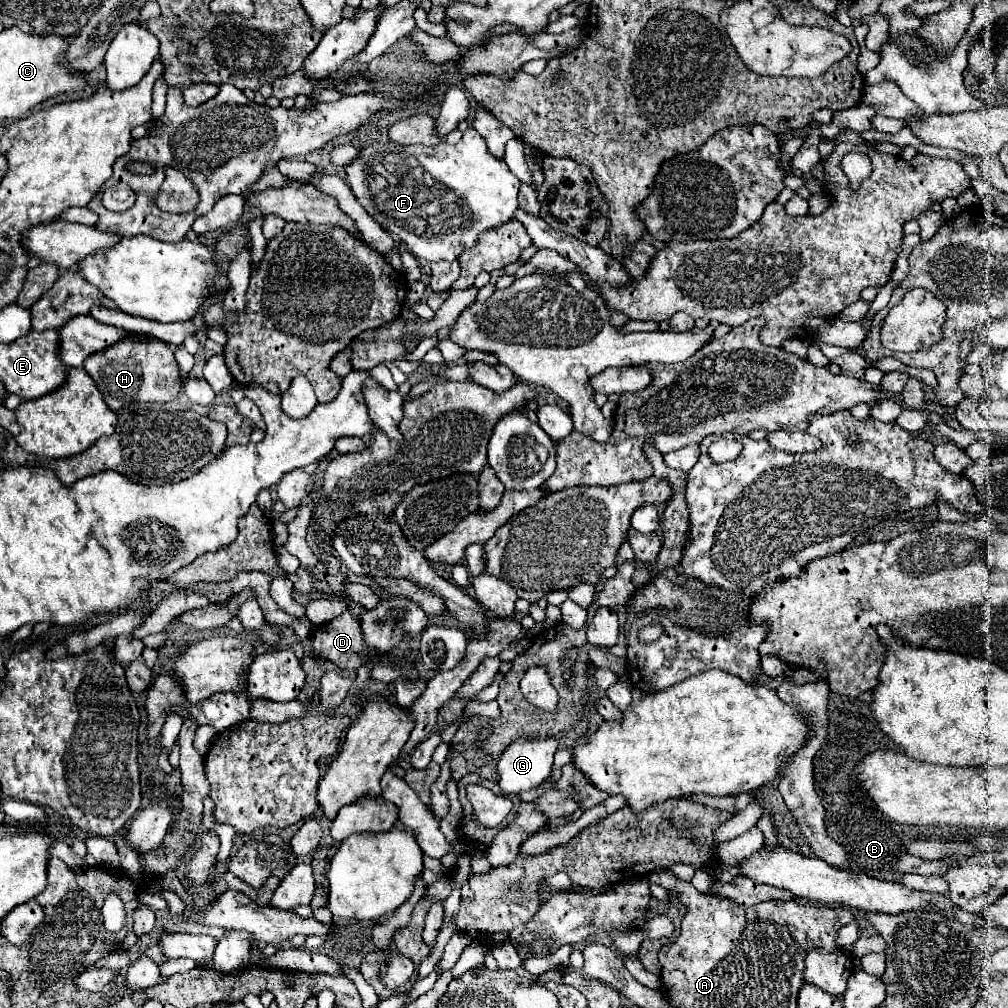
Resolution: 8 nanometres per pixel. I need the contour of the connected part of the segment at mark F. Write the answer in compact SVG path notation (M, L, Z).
M469 127L457 145L449 145L441 141L431 151L423 145L397 145L397 143L381 143L375 141L363 149L355 161L345 165L345 175L351 191L355 193L357 201L363 209L389 233L397 235L399 241L407 245L407 249L425 261L439 261L439 259L457 259L459 253L469 245L475 245L479 233L507 223L513 219L517 205L517 191L521 181L509 171L505 161L491 157L483 137Z

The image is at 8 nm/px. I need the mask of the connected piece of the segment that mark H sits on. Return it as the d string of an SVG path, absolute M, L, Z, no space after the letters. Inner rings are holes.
M127 335L125 339L113 343L109 349L91 353L83 369L93 377L95 385L105 397L105 403L113 411L119 411L133 401L151 401L151 403L173 401L183 387L179 365L175 361L171 345L151 337L137 339L133 335Z

